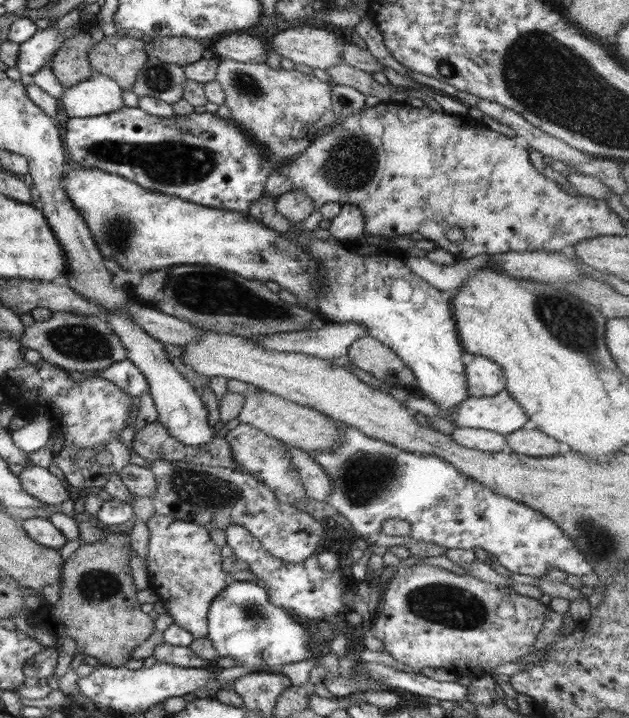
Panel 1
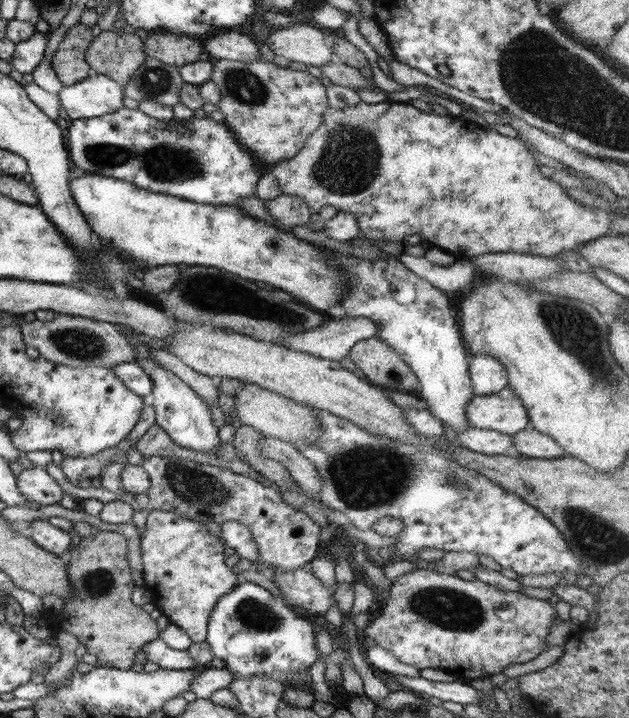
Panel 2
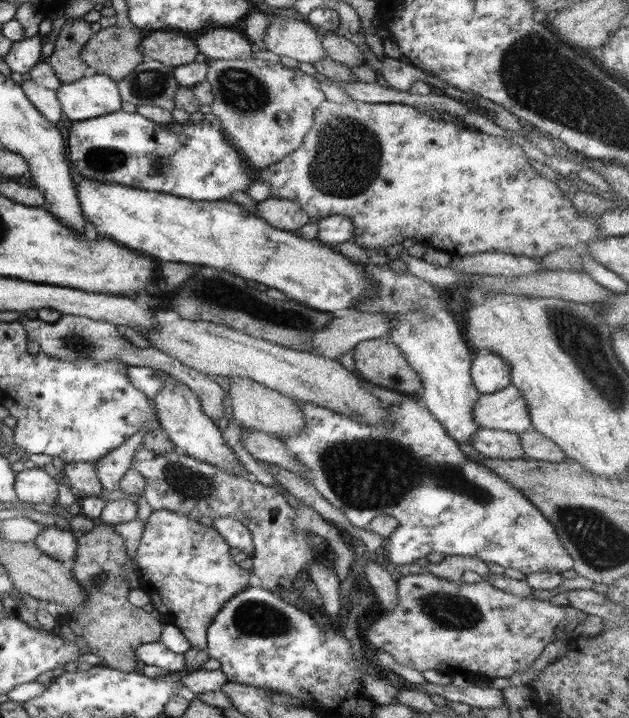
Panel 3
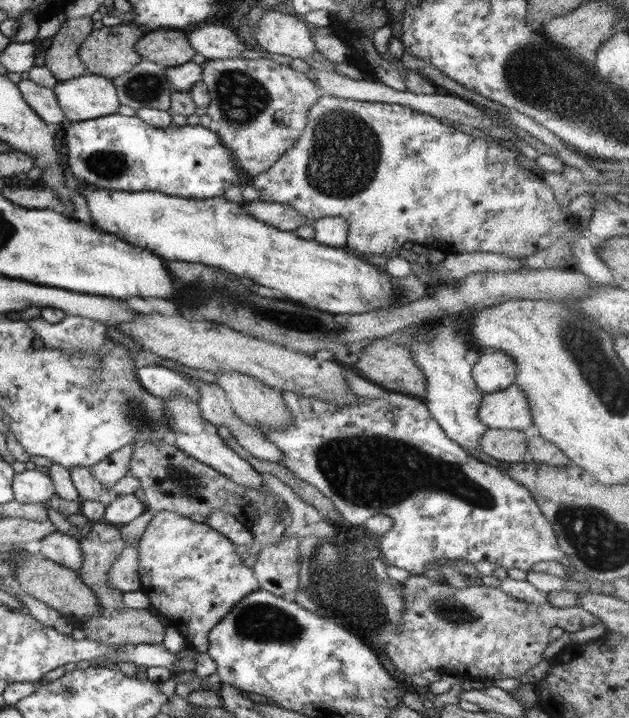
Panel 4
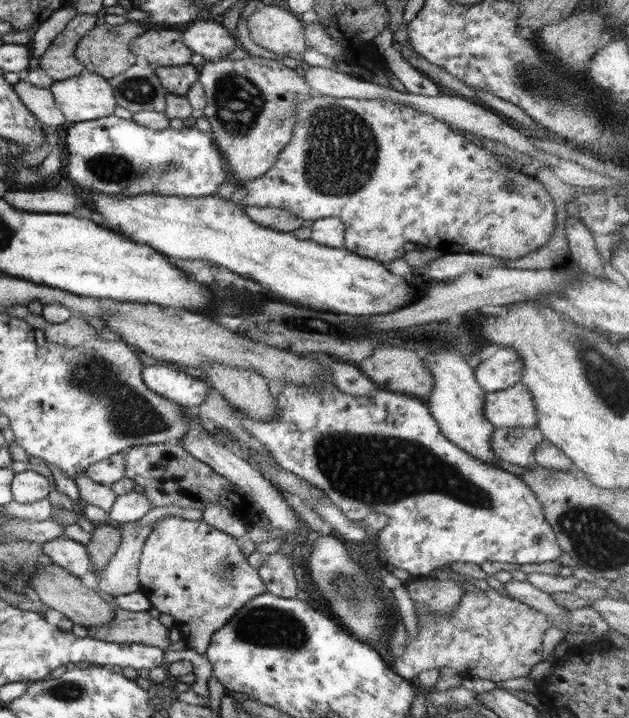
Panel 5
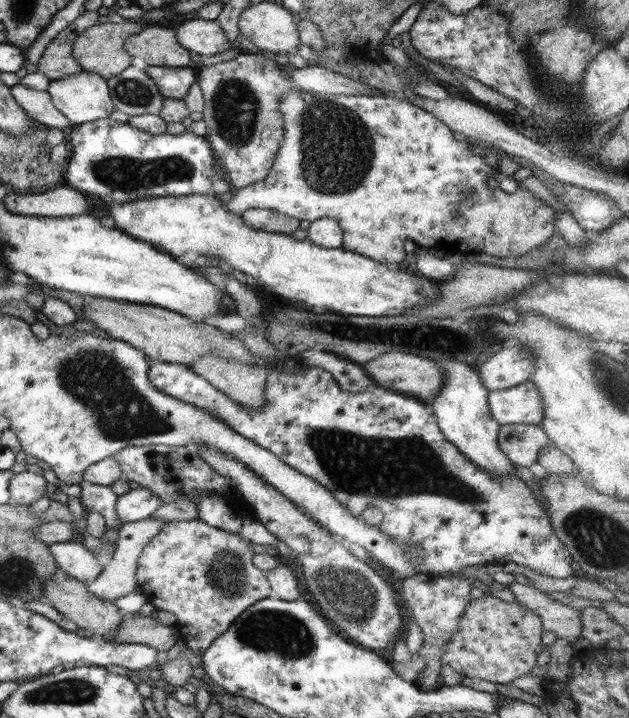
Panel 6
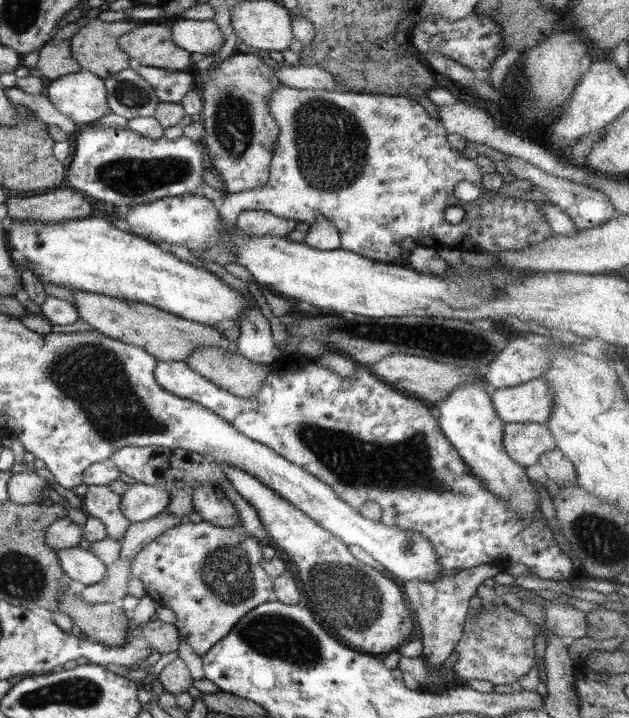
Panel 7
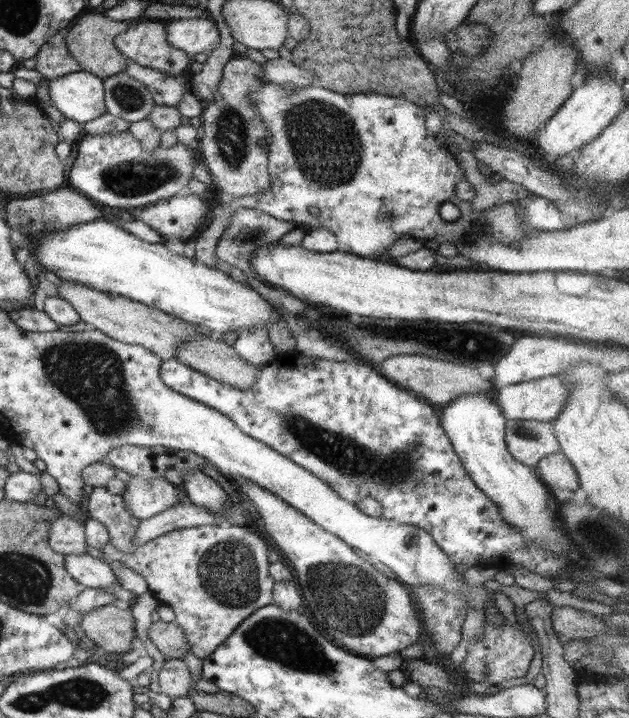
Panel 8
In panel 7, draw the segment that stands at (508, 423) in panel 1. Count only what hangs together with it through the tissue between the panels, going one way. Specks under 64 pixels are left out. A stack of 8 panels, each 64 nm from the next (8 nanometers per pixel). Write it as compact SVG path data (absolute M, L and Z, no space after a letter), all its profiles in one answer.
M541 377L512 388L491 388L489 395L502 423L544 424L550 420L553 396Z

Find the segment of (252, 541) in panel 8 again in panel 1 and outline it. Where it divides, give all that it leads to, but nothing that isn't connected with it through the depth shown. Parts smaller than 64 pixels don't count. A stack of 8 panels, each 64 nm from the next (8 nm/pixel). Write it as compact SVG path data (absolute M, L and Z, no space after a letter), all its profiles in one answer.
M154 514L146 522L150 538L148 541L148 555L143 563L147 567L150 579L150 588L160 597L158 608L166 611L174 619L174 627L182 627L194 639L206 637L208 634L207 612L209 604L221 590L226 588L226 573L222 571L222 557L220 547L212 541L207 528L195 522L180 520L177 516Z

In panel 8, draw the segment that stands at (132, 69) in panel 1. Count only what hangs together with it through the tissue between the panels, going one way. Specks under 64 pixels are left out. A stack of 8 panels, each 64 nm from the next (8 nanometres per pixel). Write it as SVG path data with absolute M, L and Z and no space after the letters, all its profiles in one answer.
M88 11L81 14L76 18L74 24L69 26L66 46L70 54L80 63L82 71L91 72L99 78L106 79L124 71L127 67L128 57L116 48L114 39L119 34L126 32L131 25L132 22L129 21L112 20L104 16L101 11Z

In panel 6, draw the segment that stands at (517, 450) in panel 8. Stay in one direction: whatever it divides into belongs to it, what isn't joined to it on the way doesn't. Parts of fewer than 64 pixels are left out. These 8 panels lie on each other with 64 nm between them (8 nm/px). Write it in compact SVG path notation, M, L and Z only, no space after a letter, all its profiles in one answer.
M505 425L498 433L500 450L518 466L532 466L537 462L538 451L552 444L540 425Z

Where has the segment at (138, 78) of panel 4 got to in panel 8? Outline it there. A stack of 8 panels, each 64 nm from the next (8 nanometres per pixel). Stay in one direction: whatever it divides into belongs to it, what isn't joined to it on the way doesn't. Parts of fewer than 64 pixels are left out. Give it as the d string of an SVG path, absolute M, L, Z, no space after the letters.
M126 71L104 79L106 110L128 122L144 120L155 107L152 93Z

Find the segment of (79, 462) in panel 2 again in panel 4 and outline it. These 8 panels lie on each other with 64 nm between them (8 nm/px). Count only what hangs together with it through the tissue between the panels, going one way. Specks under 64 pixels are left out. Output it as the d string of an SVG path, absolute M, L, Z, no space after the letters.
M75 466L70 470L70 478L77 488L80 500L92 499L107 507L116 498L116 494L106 488L99 480L94 478L91 467Z

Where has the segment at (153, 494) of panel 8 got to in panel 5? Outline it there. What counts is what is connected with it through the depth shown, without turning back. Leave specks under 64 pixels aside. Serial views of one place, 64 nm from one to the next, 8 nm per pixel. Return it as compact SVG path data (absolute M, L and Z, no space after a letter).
M136 491L121 494L116 497L109 510L110 523L121 526L124 523L135 522L142 518L153 506L143 493Z

